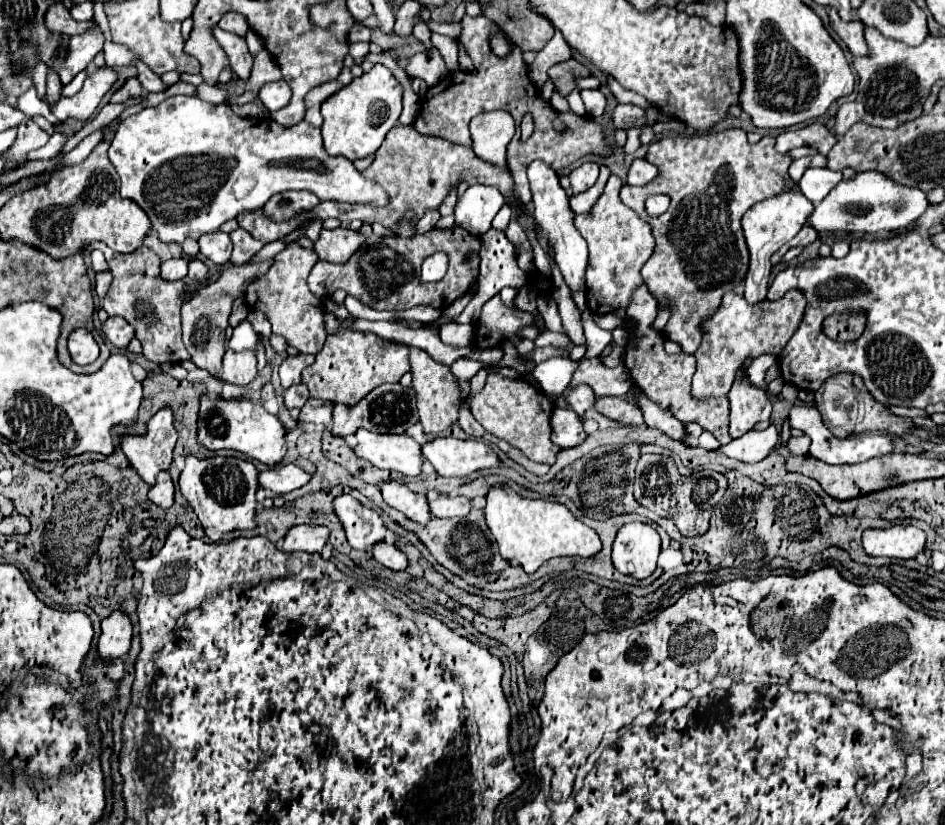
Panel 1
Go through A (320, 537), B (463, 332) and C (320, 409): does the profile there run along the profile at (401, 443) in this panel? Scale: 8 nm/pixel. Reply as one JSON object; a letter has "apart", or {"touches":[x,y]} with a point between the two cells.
{"A":"apart","B":"apart","C":"apart"}

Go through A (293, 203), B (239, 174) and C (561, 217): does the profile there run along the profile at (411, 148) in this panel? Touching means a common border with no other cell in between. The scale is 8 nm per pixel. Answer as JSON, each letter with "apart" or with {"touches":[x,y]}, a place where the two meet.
{"A":{"touches":[290,217]},"B":{"touches":[365,204]},"C":{"touches":[534,217]}}

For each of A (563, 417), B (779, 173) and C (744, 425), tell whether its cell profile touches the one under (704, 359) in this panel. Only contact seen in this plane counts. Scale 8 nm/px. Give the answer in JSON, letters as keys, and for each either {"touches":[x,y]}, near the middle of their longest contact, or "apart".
{"A":"apart","B":{"touches":[709,317]},"C":{"touches":[733,382]}}

